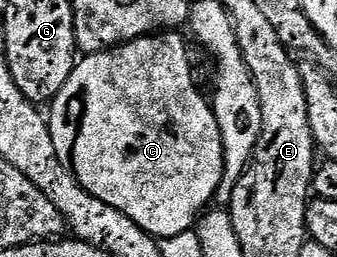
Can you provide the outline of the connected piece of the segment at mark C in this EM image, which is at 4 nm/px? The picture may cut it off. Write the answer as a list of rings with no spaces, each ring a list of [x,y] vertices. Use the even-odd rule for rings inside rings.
[[[162,31],[127,41],[115,49],[82,56],[53,98],[53,110],[47,113],[55,151],[77,176],[79,184],[95,199],[103,199],[115,211],[123,211],[127,219],[135,219],[143,231],[158,239],[190,232],[210,204],[208,201],[216,198],[225,175],[225,152],[217,116],[193,82],[189,49],[179,34]]]

